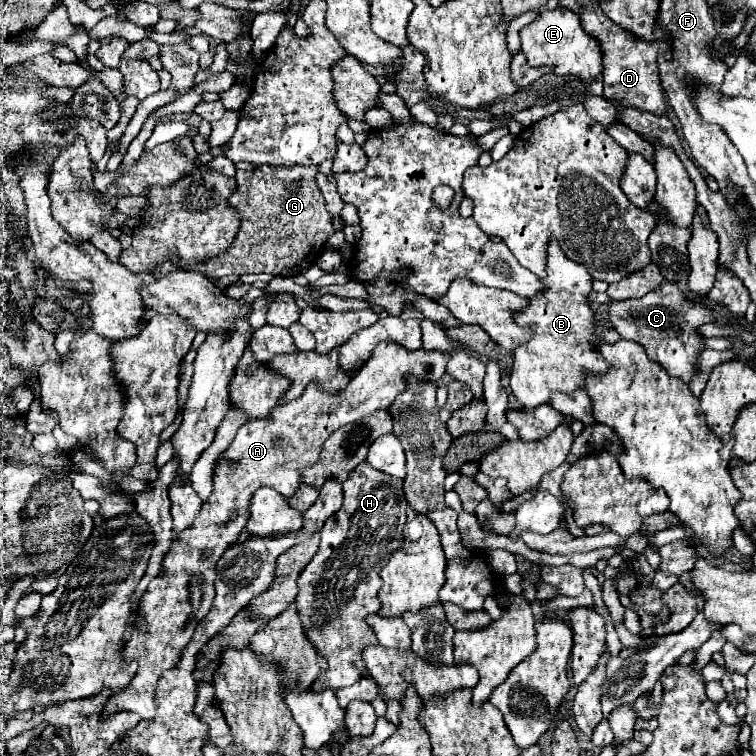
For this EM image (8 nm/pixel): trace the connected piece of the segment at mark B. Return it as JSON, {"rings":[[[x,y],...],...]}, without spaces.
{"rings":[[[552,237],[546,247],[546,277],[540,279],[544,289],[514,315],[514,321],[520,327],[532,327],[534,331],[528,343],[514,349],[514,367],[510,373],[512,393],[528,413],[532,413],[538,405],[548,403],[550,395],[556,391],[572,393],[584,387],[588,371],[602,375],[608,369],[604,357],[596,351],[594,311],[586,299],[592,291],[590,279],[592,277],[586,267],[568,259],[558,241]]]}

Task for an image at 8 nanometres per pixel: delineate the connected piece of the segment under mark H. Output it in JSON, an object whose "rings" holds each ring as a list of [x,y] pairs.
{"rings":[[[366,461],[358,465],[350,477],[342,485],[344,489],[344,503],[338,513],[334,513],[324,529],[320,531],[320,549],[312,557],[312,561],[306,565],[298,579],[298,617],[302,617],[302,625],[306,629],[306,637],[314,641],[314,647],[326,657],[328,661],[328,679],[316,681],[312,685],[312,691],[322,689],[342,689],[354,685],[362,675],[364,663],[362,663],[362,649],[366,645],[378,643],[372,627],[366,623],[366,615],[378,611],[378,589],[382,585],[380,569],[390,559],[390,553],[402,545],[402,527],[406,523],[406,509],[408,501],[402,489],[402,479],[394,479],[386,473],[378,473],[376,469],[370,469]]]}

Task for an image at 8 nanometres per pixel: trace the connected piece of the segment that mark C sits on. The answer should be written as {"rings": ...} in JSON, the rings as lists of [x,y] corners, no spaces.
{"rings":[[[664,281],[656,291],[650,291],[640,299],[612,301],[608,305],[608,321],[622,339],[640,343],[646,349],[646,355],[662,365],[672,377],[690,383],[696,373],[696,357],[704,349],[704,337],[698,333],[698,327],[716,323],[716,317],[706,305],[686,297],[676,281]]]}

